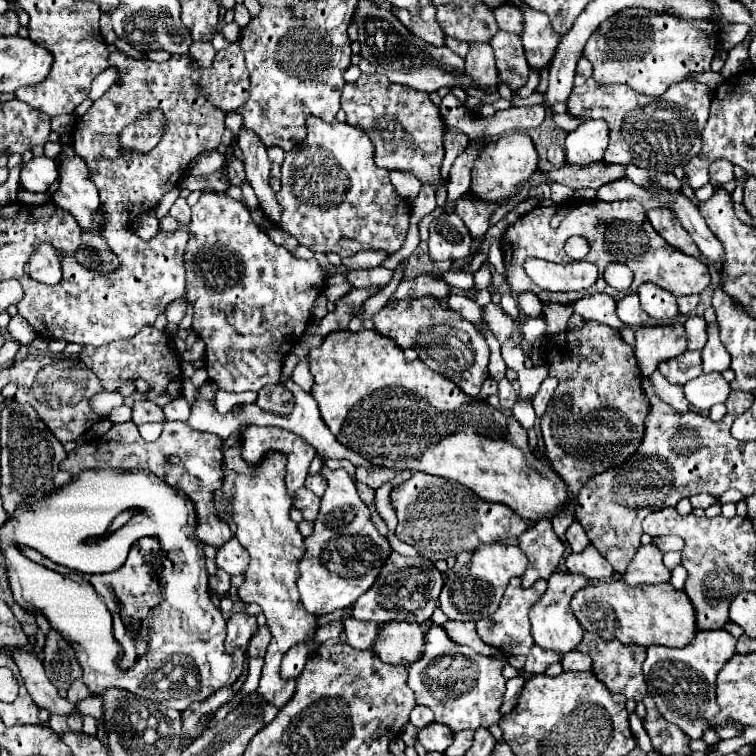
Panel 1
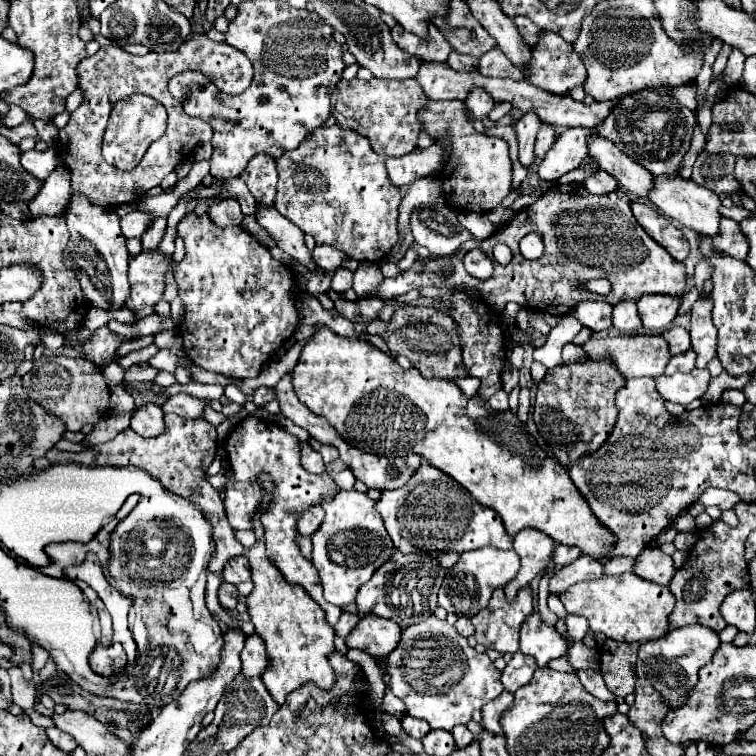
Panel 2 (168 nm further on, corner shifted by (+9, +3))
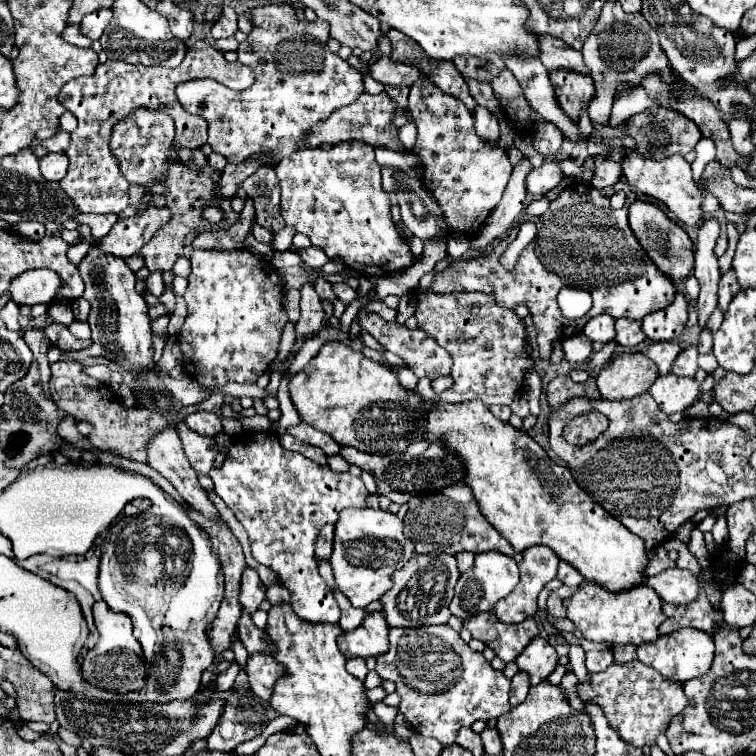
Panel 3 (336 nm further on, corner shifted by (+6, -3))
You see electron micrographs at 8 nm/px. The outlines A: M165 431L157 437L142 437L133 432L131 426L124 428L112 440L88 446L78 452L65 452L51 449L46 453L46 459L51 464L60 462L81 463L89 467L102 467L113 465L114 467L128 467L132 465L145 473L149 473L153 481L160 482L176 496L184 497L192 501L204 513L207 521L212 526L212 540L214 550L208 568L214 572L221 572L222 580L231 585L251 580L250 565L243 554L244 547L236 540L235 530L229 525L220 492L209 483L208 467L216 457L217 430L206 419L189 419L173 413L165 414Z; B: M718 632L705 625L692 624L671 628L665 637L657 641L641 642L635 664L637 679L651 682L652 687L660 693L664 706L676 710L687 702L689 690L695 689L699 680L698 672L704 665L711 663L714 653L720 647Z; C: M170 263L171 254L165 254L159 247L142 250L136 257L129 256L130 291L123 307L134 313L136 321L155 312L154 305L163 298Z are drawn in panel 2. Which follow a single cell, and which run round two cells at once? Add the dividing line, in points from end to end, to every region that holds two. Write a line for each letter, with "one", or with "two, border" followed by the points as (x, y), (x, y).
A: two, border (243, 554), (233, 556), (221, 568), (221, 571)
B: one
C: one

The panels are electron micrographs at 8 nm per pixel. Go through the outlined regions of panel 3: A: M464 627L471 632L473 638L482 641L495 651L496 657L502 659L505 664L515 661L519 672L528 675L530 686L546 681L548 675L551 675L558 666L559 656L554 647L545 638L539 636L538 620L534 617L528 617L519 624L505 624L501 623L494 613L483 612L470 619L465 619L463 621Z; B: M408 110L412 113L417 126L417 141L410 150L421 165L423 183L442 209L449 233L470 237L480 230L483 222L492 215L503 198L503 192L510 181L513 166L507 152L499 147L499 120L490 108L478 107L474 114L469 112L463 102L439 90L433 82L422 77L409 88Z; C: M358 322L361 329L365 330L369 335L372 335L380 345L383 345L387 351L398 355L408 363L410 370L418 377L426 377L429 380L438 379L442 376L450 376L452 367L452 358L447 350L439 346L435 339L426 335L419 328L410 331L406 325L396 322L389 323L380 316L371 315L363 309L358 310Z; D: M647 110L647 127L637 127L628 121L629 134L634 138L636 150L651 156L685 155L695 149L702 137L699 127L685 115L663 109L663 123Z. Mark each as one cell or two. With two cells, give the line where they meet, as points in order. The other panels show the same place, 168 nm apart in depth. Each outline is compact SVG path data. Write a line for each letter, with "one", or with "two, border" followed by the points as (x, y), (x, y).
A: two, border (538, 636), (525, 648), (514, 660)
B: two, border (474, 114), (473, 127), (475, 132), (486, 142), (498, 143)
C: one
D: one

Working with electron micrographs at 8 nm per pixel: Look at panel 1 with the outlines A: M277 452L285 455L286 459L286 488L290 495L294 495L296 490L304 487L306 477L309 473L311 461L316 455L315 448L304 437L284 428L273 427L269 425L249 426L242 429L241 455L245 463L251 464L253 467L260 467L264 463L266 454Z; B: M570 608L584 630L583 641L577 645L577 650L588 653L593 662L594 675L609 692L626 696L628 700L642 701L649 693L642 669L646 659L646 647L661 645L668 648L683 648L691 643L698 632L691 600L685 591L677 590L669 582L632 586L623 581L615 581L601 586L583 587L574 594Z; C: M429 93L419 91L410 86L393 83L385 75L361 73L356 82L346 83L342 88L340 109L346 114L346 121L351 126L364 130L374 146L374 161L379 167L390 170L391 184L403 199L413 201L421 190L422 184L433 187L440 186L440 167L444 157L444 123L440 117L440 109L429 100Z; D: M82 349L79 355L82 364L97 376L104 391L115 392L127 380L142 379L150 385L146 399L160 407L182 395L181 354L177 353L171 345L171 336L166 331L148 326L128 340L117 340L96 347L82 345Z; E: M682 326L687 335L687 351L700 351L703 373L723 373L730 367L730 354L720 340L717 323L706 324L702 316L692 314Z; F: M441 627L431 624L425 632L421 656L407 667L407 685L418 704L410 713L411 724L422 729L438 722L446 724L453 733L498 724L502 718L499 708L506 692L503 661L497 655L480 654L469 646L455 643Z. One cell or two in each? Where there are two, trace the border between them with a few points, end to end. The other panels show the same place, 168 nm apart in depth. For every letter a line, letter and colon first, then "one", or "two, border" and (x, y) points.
A: one
B: two, border (584, 631), (594, 631), (605, 639), (616, 638), (623, 643), (637, 643), (645, 647)
C: two, border (390, 171), (393, 169), (409, 171), (422, 183)
D: one
E: two, border (706, 324), (705, 342), (700, 351)
F: two, border (418, 705), (427, 707), (432, 712), (435, 721)

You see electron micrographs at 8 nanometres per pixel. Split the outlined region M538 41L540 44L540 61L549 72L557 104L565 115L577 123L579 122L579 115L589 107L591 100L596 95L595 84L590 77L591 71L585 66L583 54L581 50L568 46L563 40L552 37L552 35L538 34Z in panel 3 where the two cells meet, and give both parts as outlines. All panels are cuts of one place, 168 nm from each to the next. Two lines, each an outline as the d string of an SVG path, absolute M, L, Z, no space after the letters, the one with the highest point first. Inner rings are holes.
M538 34L540 61L548 72L568 69L590 75L591 71L585 66L581 50L568 46L561 39L552 35Z
M559 69L549 72L549 78L560 109L573 119L574 123L579 122L579 115L589 107L596 95L592 77L568 69Z

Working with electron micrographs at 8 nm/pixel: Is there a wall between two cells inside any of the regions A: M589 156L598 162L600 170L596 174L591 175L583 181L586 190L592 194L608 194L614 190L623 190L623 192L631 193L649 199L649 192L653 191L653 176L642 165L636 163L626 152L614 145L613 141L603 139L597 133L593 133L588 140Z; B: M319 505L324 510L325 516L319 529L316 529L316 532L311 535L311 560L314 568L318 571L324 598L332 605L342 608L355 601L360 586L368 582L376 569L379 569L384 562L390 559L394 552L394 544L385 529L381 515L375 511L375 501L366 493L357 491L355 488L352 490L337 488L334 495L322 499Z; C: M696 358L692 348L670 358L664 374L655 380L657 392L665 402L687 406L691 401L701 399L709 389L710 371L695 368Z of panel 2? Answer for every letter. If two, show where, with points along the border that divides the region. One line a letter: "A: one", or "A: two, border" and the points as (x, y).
A: two, border (600, 168), (609, 172), (615, 178), (620, 188)
B: one
C: two, border (694, 368), (688, 372), (676, 371), (670, 375), (663, 375)

